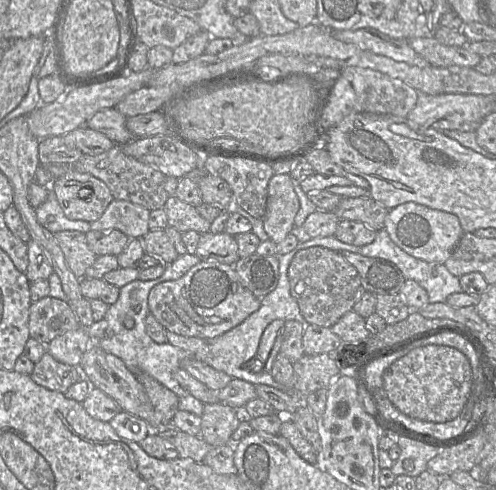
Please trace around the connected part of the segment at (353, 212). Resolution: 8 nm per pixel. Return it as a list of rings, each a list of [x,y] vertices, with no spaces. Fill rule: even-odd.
[[[370,196],[344,198],[334,212],[340,220],[359,221],[378,232],[385,226],[388,211]]]

